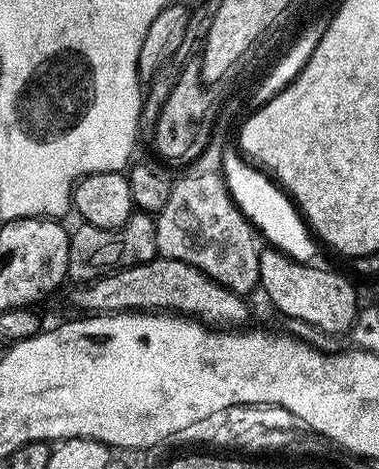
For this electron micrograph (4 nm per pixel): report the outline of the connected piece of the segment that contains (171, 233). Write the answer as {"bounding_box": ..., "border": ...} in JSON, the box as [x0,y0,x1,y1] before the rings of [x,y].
{"bounding_box":[156,172,264,295],"border":[[[187,172],[185,177],[171,184],[168,203],[164,203],[164,207],[156,215],[156,247],[158,256],[188,263],[233,293],[247,295],[246,293],[259,288],[260,255],[264,245],[258,230],[233,201],[221,172],[206,175]]]}

